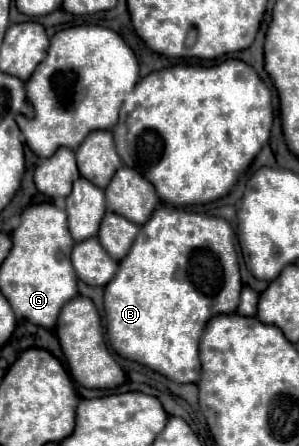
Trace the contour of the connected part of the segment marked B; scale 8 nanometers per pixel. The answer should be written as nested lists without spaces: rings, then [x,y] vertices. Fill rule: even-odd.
[[[163,205],[155,209],[145,225],[141,225],[129,255],[119,261],[117,275],[105,287],[105,329],[109,345],[121,357],[137,361],[175,383],[197,383],[201,375],[201,333],[211,317],[237,309],[241,287],[231,225],[221,217]]]

